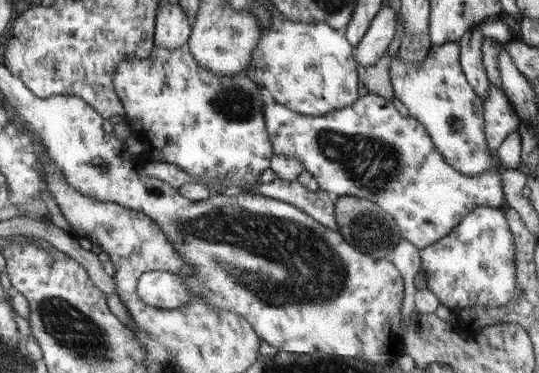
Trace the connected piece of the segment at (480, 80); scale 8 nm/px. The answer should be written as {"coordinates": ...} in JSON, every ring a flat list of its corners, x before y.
{"coordinates":[[477,31,466,32,459,41,459,62,468,84,472,86,476,96,484,101,488,98,490,84,485,73,485,64,481,45,485,38]]}

